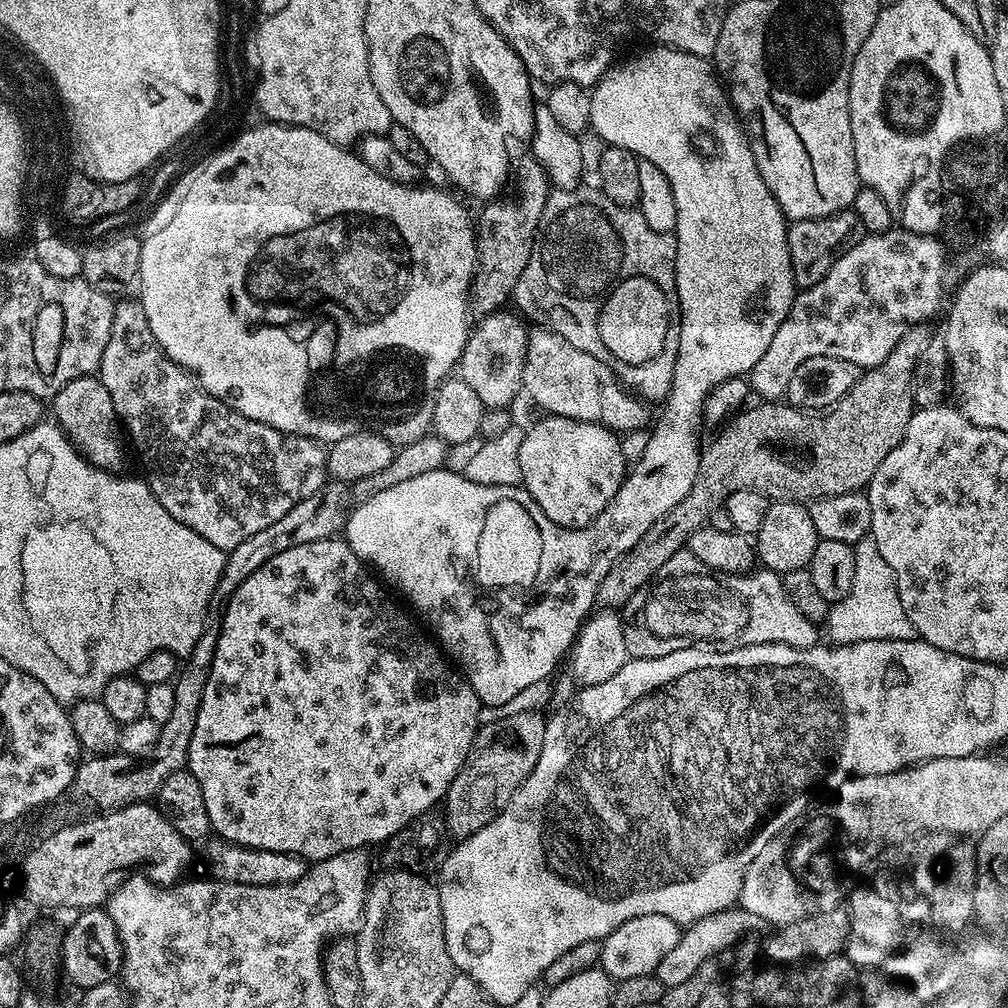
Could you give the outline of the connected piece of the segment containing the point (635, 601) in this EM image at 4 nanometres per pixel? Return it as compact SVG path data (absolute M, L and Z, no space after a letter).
M687 550L674 554L662 570L648 585L646 590L635 592L628 599L628 603L622 609L624 633L628 643L629 657L637 660L665 656L671 652L677 652L683 648L695 648L697 646L719 646L721 649L745 648L755 644L785 644L791 648L815 648L822 632L818 629L817 621L806 618L784 589L784 581L775 572L761 571L760 589L755 592L752 588L739 588L736 584L723 584L721 577L694 554Z

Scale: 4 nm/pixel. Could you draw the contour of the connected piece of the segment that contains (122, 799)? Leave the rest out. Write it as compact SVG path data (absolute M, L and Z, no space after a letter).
M205 627L202 638L198 638L194 650L177 671L176 679L172 684L174 710L170 713L167 722L161 724L158 742L154 742L151 752L143 758L123 754L92 756L77 767L72 787L68 789L66 796L67 799L72 799L74 807L84 811L81 813L125 808L128 804L151 801L160 791L162 782L166 782L170 774L181 771L187 765L190 738L194 738L194 726L198 722L198 706L202 706L202 694L206 694L206 682L212 673L212 658L219 633L219 627Z

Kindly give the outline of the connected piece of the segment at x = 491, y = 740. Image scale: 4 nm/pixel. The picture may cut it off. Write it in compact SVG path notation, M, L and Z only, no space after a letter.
M539 711L512 714L498 722L481 723L470 754L458 770L442 801L444 827L449 837L462 841L486 826L514 798L542 754L545 717Z

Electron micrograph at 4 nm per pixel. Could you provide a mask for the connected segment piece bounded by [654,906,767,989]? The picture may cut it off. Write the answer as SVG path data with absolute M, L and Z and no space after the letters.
M739 906L719 911L718 914L706 914L706 918L698 918L681 931L677 944L662 957L662 962L658 962L654 974L665 989L678 986L681 982L686 982L686 978L690 978L690 974L694 974L694 970L702 966L702 962L716 960L722 950L735 947L738 941L751 934L758 934L756 932L766 927L765 920L758 914L751 914Z

